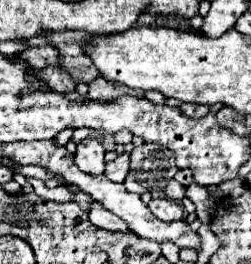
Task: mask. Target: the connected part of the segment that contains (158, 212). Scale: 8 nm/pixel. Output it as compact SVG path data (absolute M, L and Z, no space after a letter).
M153 199L149 203L149 211L161 219L161 221L179 221L183 219L183 207L177 203L177 201L171 201L171 199Z

